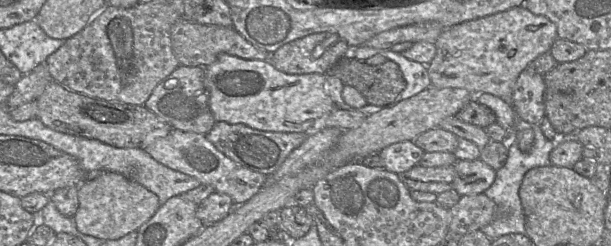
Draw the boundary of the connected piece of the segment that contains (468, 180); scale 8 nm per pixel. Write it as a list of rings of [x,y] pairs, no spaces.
[[[480,159],[455,163],[454,189],[461,195],[484,193],[495,181],[496,170]]]

